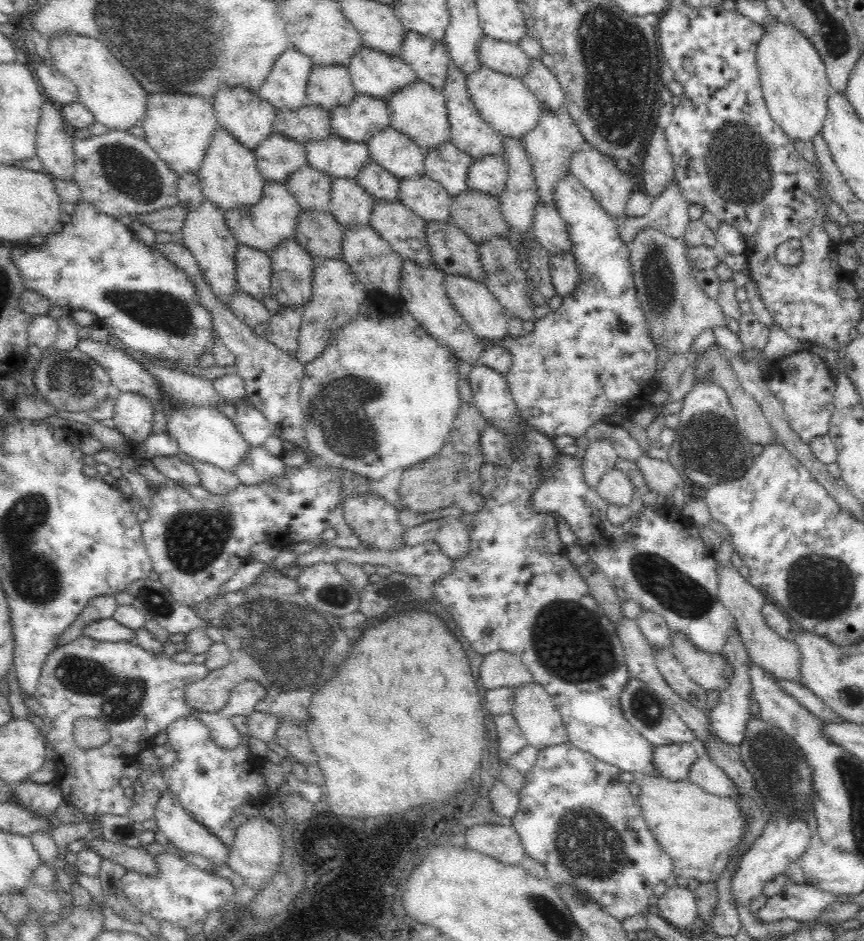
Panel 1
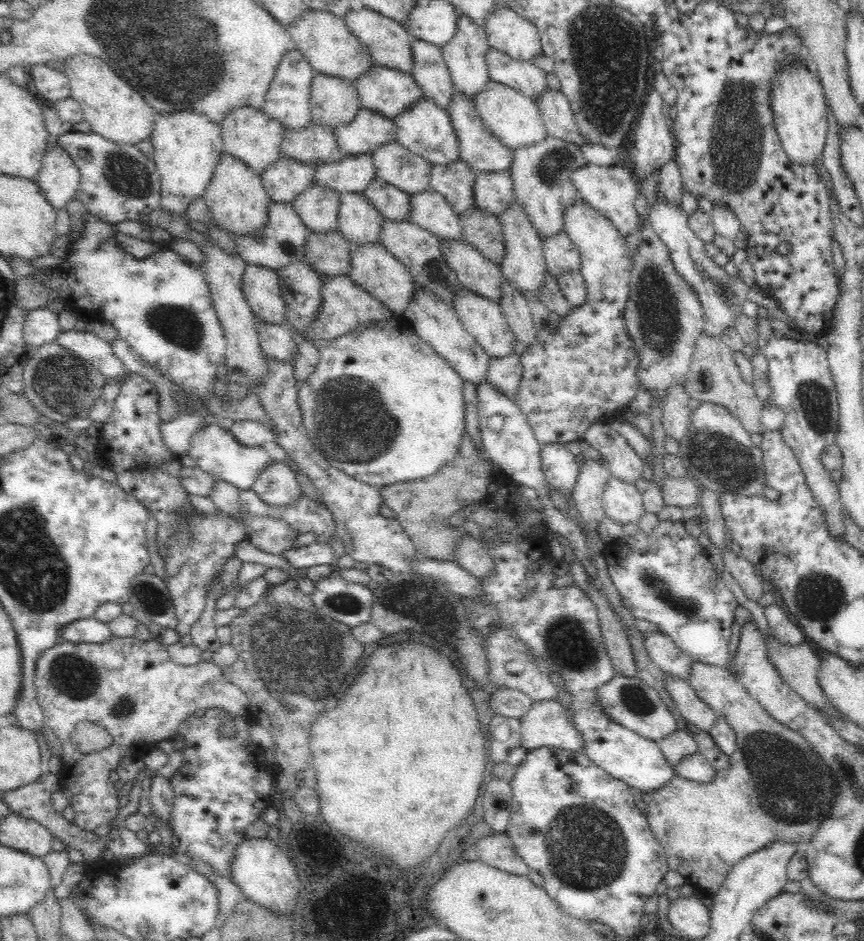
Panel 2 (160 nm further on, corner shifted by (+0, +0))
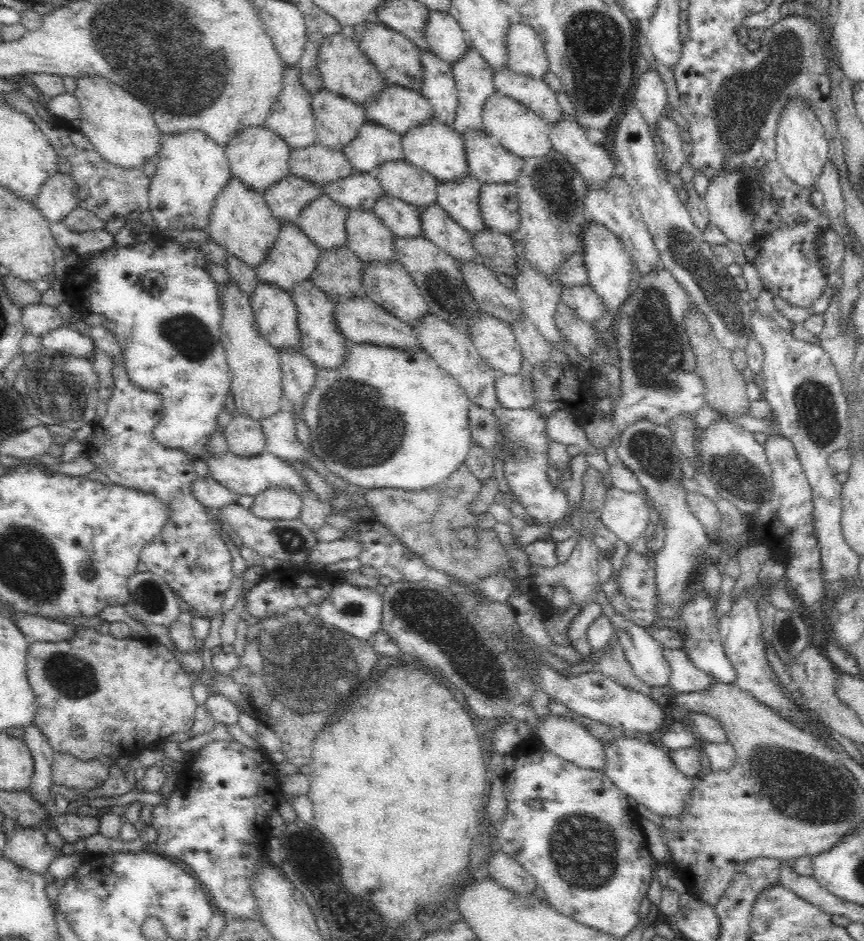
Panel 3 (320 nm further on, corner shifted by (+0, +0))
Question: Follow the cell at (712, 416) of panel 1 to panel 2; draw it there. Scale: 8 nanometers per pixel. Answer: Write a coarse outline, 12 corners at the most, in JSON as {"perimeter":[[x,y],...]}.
{"perimeter":[[703,402],[679,440],[686,475],[710,491],[777,500],[742,423]]}

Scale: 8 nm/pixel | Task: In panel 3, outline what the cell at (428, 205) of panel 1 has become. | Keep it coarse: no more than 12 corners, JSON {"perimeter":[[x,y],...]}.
{"perimeter":[[438,203],[420,218],[423,237],[459,264],[480,262],[471,234]]}

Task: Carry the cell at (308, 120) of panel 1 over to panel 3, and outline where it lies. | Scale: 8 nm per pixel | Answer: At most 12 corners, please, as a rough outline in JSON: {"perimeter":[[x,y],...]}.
{"perimeter":[[318,142],[292,149],[291,175],[314,183],[328,183],[353,175],[340,149]]}

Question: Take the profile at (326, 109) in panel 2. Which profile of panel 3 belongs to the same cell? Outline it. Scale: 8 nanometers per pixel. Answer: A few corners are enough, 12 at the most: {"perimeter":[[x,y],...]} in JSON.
{"perimeter":[[330,93],[311,98],[317,142],[347,147],[365,108]]}

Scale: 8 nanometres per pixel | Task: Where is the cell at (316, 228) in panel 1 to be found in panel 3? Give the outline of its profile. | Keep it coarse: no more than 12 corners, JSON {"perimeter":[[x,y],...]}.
{"perimeter":[[321,250],[311,281],[333,302],[360,297],[365,266]]}

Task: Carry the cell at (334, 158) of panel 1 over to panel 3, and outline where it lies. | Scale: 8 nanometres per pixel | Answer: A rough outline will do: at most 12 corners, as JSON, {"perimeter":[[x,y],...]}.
{"perimeter":[[373,174],[328,183],[323,192],[347,212],[372,211],[384,194]]}

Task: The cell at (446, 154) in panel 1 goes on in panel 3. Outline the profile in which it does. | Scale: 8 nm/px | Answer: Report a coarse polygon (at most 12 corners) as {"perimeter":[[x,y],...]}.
{"perimeter":[[437,182],[437,203],[471,235],[487,228],[481,182]]}

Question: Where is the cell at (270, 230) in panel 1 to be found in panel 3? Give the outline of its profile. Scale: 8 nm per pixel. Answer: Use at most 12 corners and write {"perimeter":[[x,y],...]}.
{"perimeter":[[283,224],[258,282],[291,294],[315,271],[321,250]]}

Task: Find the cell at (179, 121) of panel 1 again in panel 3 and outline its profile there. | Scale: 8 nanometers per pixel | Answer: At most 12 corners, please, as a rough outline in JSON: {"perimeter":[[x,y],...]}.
{"perimeter":[[202,131],[162,136],[154,227],[206,231],[233,178]]}

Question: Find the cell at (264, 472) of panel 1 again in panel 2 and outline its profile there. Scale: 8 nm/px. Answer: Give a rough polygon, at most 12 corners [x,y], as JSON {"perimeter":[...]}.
{"perimeter":[[275,460],[251,489],[271,508],[303,495],[294,471]]}

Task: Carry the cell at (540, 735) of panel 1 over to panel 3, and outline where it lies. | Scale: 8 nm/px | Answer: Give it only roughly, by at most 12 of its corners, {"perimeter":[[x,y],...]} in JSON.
{"perimeter":[[549,714],[533,729],[562,760],[605,772],[603,742],[573,719]]}

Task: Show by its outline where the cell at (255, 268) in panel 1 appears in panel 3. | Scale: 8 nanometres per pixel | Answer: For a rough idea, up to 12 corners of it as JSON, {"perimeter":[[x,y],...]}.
{"perimeter":[[258,283],[251,306],[277,351],[301,352],[298,309],[276,285]]}

